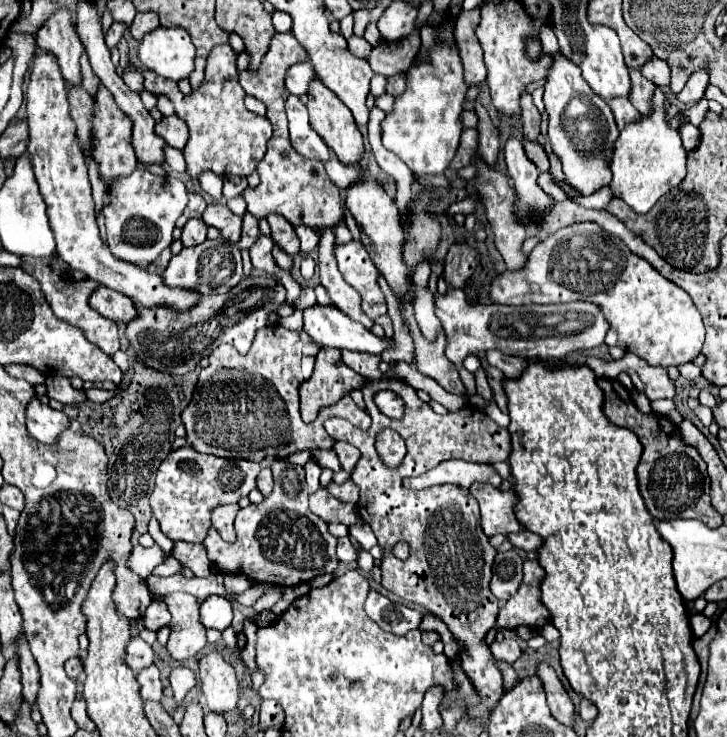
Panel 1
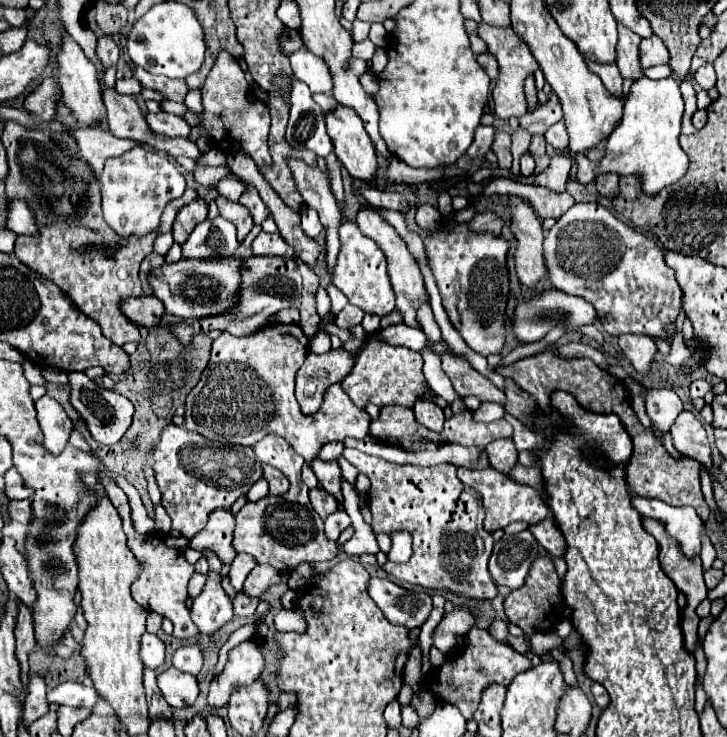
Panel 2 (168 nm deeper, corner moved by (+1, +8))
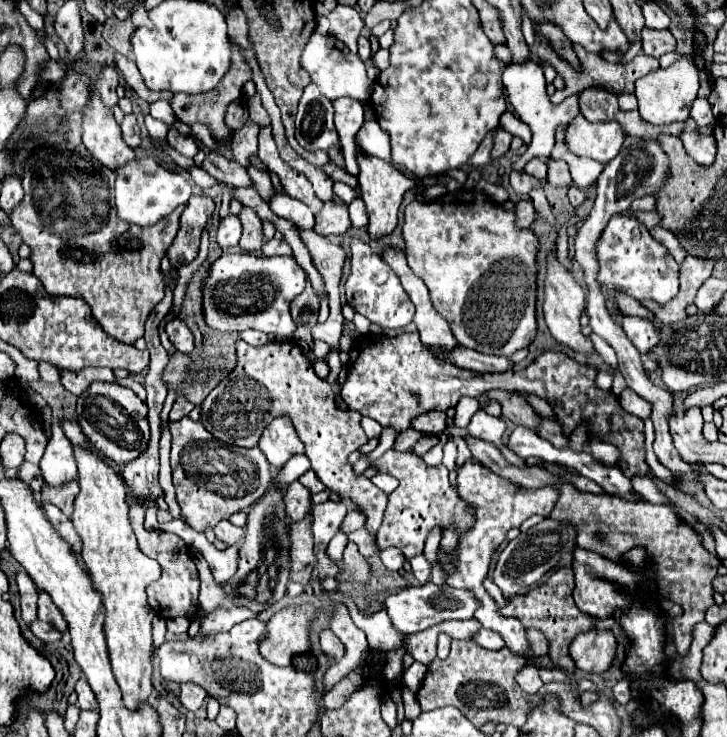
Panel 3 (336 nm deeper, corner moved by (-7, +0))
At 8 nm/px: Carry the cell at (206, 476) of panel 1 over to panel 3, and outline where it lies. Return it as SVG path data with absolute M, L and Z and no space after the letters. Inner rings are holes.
M182 418L168 424L172 434L172 482L176 488L176 502L182 508L184 522L196 532L214 528L220 520L250 508L266 494L272 480L270 466L260 448L236 448L216 440L200 422Z

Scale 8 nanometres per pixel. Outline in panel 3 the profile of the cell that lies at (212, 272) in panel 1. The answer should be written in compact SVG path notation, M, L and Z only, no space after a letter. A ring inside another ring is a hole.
M226 216L226 218L222 218L220 224L218 224L216 242L218 242L222 248L236 246L238 240L240 240L240 234L242 234L242 226L240 226L238 216Z

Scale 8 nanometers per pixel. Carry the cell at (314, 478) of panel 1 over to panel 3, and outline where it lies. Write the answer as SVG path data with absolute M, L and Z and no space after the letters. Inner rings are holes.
M308 470L308 472L306 472L304 476L300 476L298 480L300 480L300 482L302 482L302 484L312 492L312 494L318 494L318 492L322 492L322 490L326 488L324 484L320 484L320 480L316 478L316 474L314 474L312 470Z

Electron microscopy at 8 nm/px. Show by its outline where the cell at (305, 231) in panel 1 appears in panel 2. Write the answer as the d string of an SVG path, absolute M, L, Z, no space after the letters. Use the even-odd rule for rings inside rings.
M312 208L302 210L302 230L310 238L316 238L322 232L322 224L320 224L320 218L318 218L318 212L316 210L312 210Z

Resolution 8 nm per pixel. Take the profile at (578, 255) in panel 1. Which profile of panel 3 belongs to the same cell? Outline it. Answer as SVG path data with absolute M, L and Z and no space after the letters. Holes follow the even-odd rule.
M612 216L604 234L600 234L600 242L596 242L596 258L600 258L600 286L606 288L608 298L612 302L612 314L618 312L616 296L628 294L640 300L656 300L658 304L670 302L678 294L678 270L680 266L672 258L672 254L652 238L646 226L636 222L630 216Z

